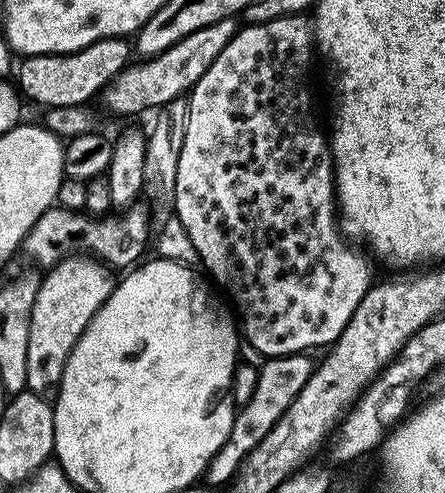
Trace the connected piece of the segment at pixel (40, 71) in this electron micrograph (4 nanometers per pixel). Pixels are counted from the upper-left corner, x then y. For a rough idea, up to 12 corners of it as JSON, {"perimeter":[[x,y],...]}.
{"perimeter":[[112,36],[16,69],[26,97],[88,105],[130,63]]}

